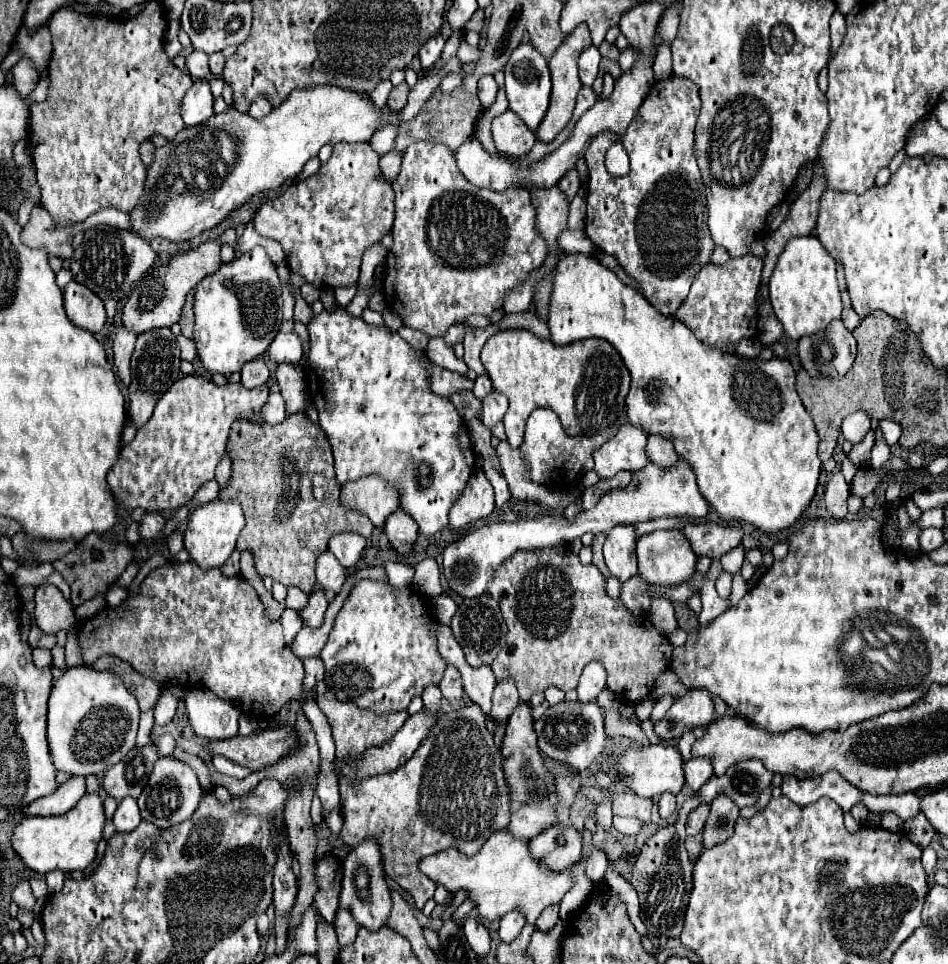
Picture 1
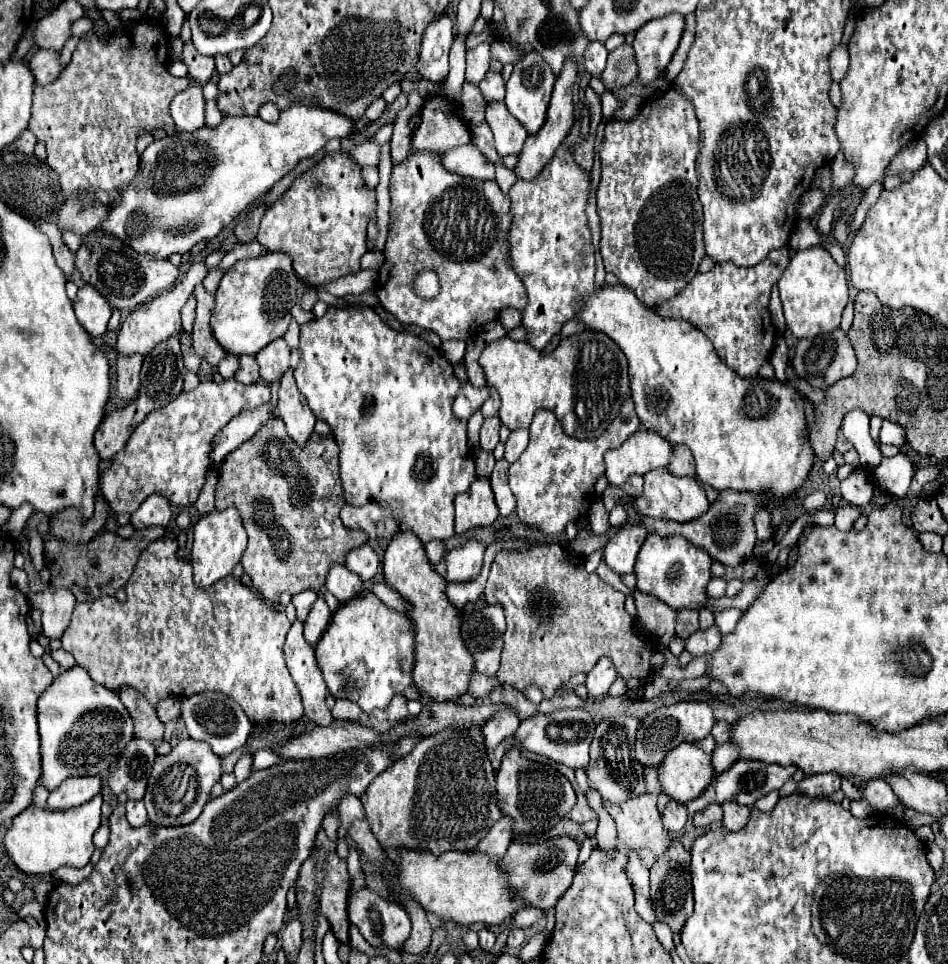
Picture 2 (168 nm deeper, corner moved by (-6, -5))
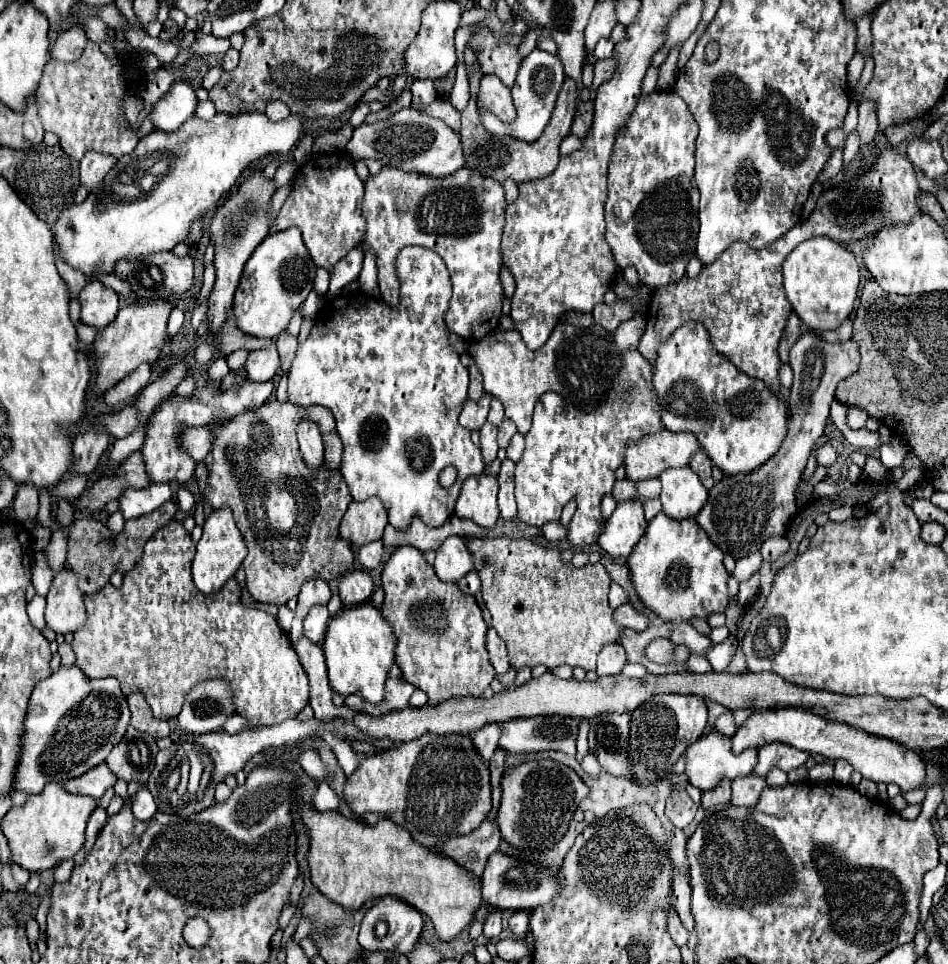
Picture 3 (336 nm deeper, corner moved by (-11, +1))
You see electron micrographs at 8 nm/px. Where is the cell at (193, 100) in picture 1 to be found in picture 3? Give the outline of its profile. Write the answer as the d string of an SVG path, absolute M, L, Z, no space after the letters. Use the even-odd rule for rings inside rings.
M177 81L171 89L153 105L151 121L159 131L175 131L181 123L193 117L197 107L195 87L185 81Z

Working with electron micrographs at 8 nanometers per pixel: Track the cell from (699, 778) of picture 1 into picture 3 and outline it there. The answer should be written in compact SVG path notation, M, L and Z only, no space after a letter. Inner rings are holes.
M775 707L775 709L765 709L765 711L753 711L733 735L733 751L741 753L749 747L763 747L775 741L793 745L801 751L819 753L831 761L845 759L865 779L871 779L877 783L895 783L901 787L901 791L923 787L925 763L921 761L917 751L905 749L903 745L891 739L877 737L861 729L853 729L851 725L845 725L845 723L821 719L819 715L811 711L795 709L795 707L779 707L779 709Z

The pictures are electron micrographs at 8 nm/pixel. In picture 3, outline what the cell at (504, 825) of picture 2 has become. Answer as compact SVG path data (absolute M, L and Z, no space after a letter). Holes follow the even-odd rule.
M483 821L479 829L471 831L469 835L451 837L445 843L437 843L433 851L453 859L465 871L475 875L475 879L479 879L489 855L499 849L499 843L501 843L501 835L499 835L497 823Z

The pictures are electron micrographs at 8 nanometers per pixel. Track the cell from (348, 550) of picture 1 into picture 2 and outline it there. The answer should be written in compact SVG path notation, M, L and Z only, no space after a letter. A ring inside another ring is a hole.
M364 543L352 551L346 553L346 559L344 559L344 565L362 577L362 581L368 581L376 575L376 569L378 569L378 555L374 553L374 549Z

